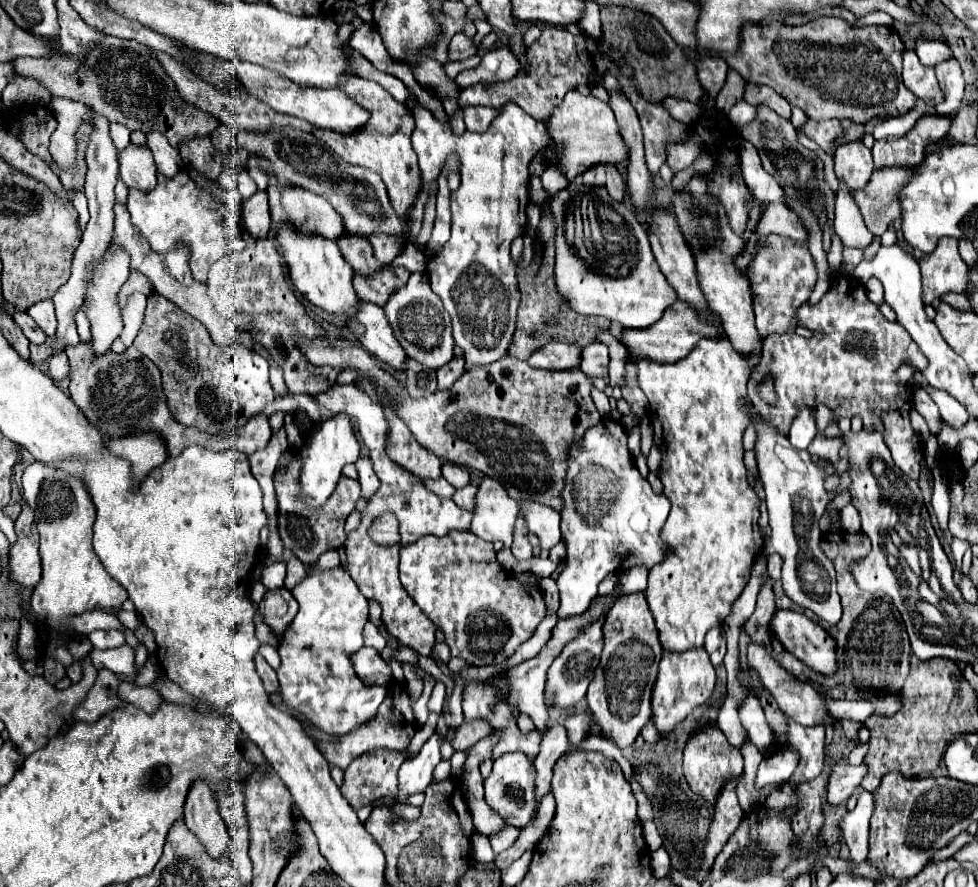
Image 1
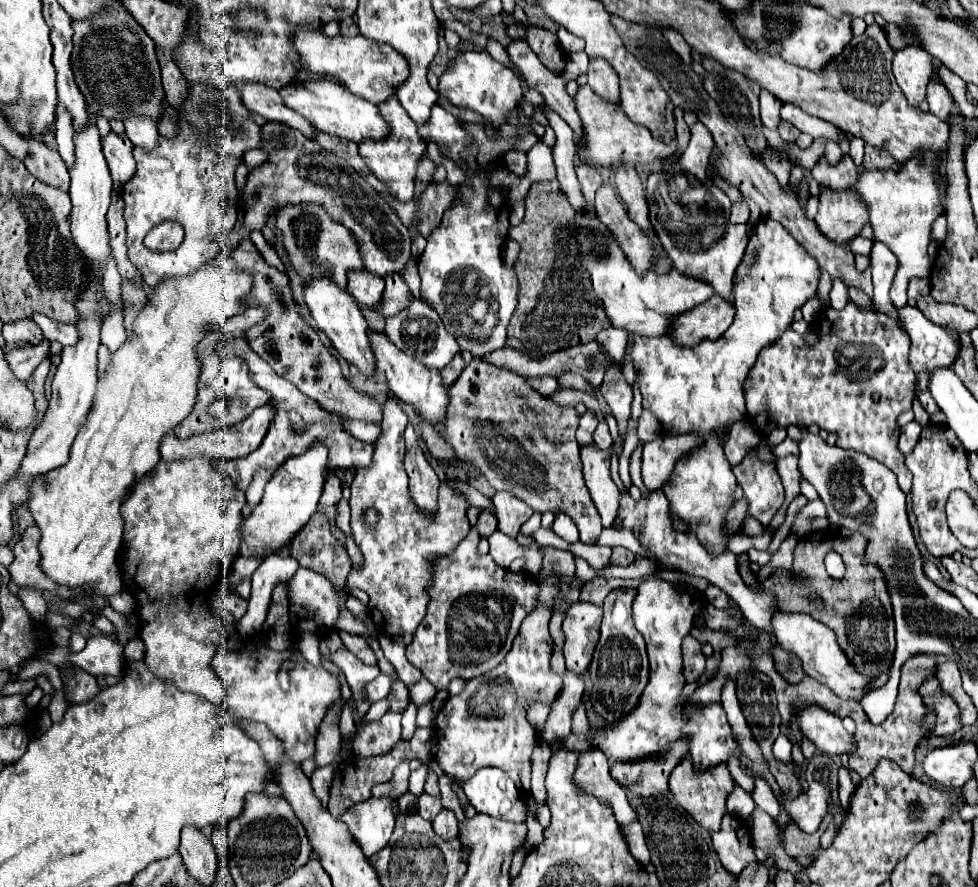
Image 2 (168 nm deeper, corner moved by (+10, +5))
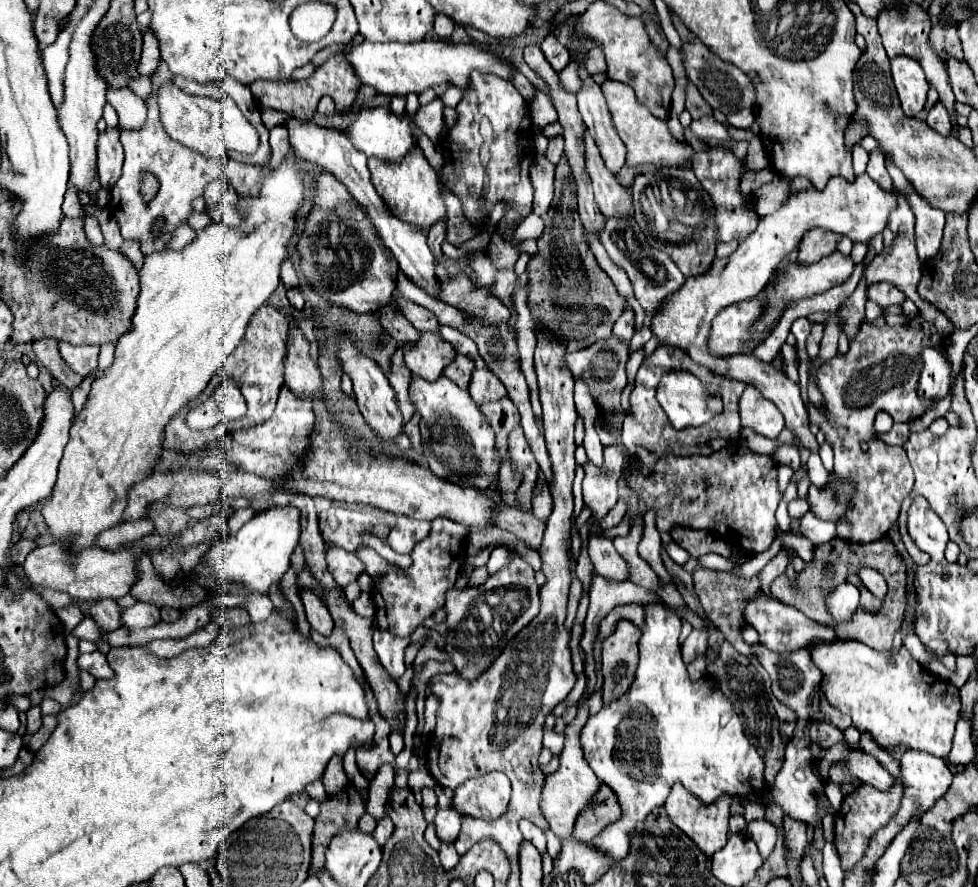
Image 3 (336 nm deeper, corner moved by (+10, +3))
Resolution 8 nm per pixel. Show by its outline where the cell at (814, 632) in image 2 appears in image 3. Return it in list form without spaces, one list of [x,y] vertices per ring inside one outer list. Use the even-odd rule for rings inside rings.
[[[852,640],[816,644],[810,652],[822,672],[820,688],[828,702],[850,714],[860,734],[870,734],[882,750],[906,746],[940,758],[948,756],[954,726],[962,716],[958,688],[924,670],[904,646],[898,652],[878,652]]]

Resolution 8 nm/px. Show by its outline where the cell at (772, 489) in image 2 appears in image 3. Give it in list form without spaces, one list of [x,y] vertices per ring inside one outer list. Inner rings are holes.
[[[724,446],[722,450],[714,452],[712,456],[674,456],[668,454],[660,458],[651,467],[633,465],[623,471],[628,474],[628,486],[644,500],[646,510],[656,512],[656,528],[660,532],[670,532],[674,524],[690,526],[694,530],[710,530],[718,532],[724,540],[734,542],[740,550],[748,554],[758,554],[766,551],[775,538],[777,525],[774,512],[782,494],[778,490],[778,468],[770,456],[762,456],[752,452],[748,446]]]

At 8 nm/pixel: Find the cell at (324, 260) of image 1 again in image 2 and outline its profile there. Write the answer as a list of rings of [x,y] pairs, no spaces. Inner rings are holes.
[[[322,274],[322,276],[312,278],[304,286],[304,302],[306,302],[312,318],[316,320],[318,328],[330,338],[330,342],[338,350],[338,356],[342,356],[350,364],[358,366],[364,374],[372,374],[374,372],[374,360],[372,360],[372,350],[368,348],[368,336],[366,336],[368,324],[366,324],[366,318],[360,312],[356,298],[348,290],[340,288],[332,280],[332,276]]]

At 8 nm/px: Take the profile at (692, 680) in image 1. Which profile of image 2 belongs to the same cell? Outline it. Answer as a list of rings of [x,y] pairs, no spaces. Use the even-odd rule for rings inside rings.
[[[686,636],[682,642],[682,662],[684,662],[684,676],[686,682],[698,682],[704,672],[706,658],[700,652],[700,642],[692,636]]]

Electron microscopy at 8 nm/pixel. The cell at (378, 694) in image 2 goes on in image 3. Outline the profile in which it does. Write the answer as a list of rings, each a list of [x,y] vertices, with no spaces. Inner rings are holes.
[[[377,628],[373,634],[373,647],[378,654],[378,659],[396,680],[400,680],[400,676],[406,670],[404,650],[410,646],[410,642],[412,642],[410,636],[402,638],[402,636],[390,634],[388,630]]]

